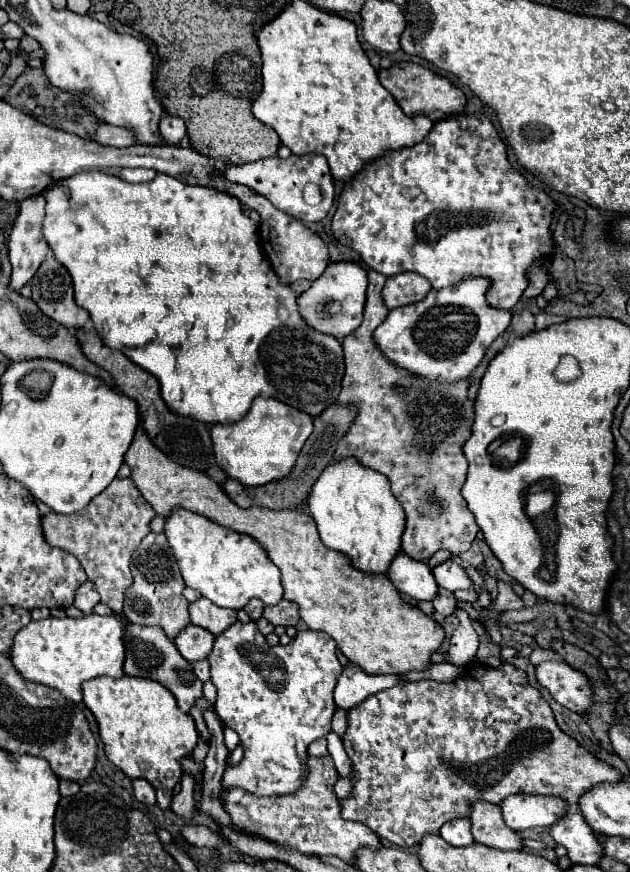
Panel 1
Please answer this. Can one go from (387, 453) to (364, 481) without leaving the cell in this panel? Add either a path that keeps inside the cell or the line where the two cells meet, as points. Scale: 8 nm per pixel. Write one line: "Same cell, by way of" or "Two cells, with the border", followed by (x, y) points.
Two cells, with the border (334, 461), (354, 459), (362, 467), (376, 473), (380, 472), (383, 476), (386, 476), (386, 479), (389, 479), (393, 496), (401, 503), (406, 517)

